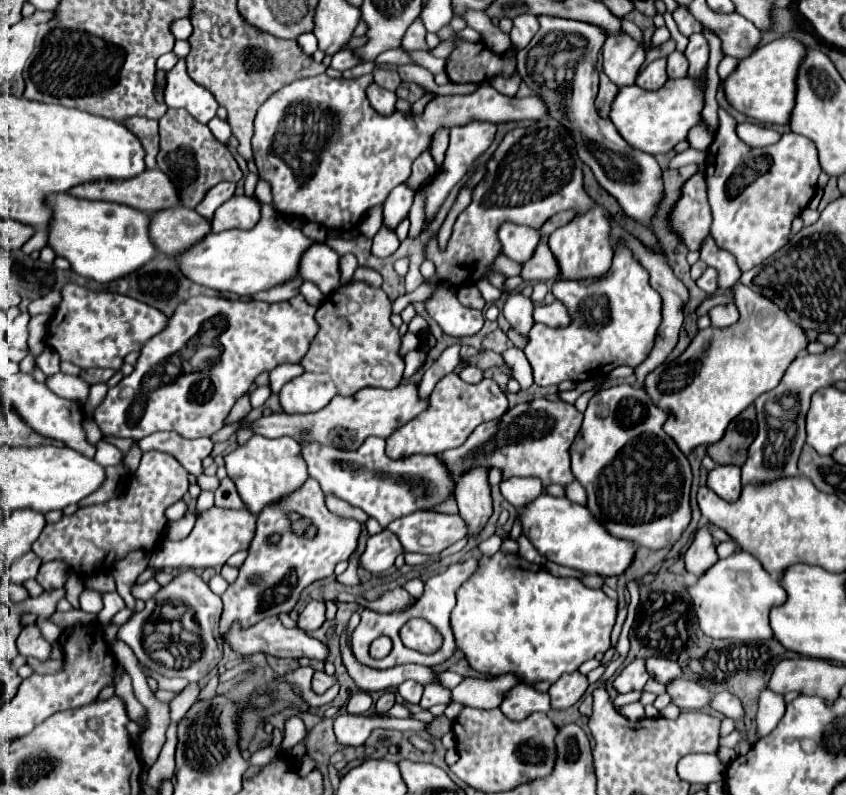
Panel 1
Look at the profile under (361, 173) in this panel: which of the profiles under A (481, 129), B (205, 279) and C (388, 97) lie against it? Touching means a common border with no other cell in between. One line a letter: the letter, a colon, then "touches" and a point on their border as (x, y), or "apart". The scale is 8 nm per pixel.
A: touches (476, 121)
B: touches (277, 211)
C: touches (372, 106)

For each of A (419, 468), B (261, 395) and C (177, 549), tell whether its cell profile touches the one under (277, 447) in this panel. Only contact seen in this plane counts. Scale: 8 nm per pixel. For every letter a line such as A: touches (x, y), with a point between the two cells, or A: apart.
A: touches (303, 459)
B: apart
C: touches (251, 512)

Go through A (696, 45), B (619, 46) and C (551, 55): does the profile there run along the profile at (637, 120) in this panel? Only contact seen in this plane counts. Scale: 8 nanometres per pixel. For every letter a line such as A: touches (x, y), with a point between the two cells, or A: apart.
A: touches (695, 75)
B: touches (626, 85)
C: touches (627, 141)

